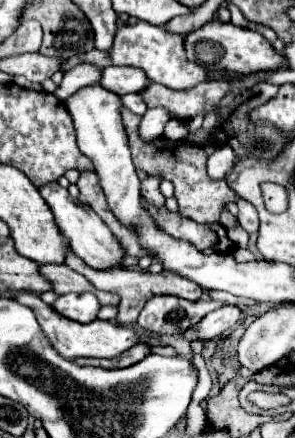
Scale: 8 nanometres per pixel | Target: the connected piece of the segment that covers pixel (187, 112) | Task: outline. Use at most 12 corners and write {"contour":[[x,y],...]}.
{"contour":[[223,80],[193,90],[161,84],[141,94],[149,108],[169,110],[171,120],[189,122],[207,116],[231,92]]}

